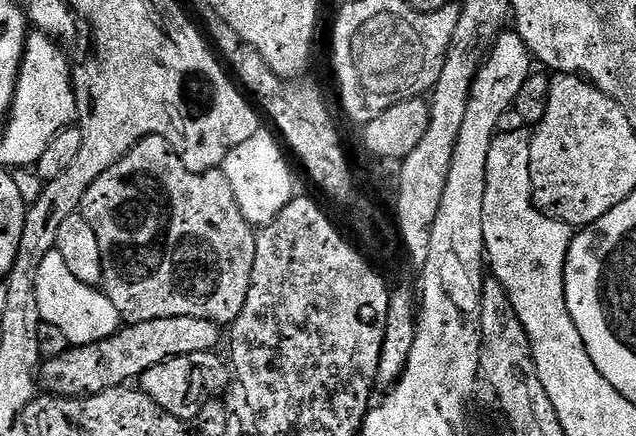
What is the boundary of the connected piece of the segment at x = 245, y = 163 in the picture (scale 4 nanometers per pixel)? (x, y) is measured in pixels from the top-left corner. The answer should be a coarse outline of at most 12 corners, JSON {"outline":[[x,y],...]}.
{"outline":[[261,129],[221,170],[245,221],[273,222],[296,198],[280,140]]}

